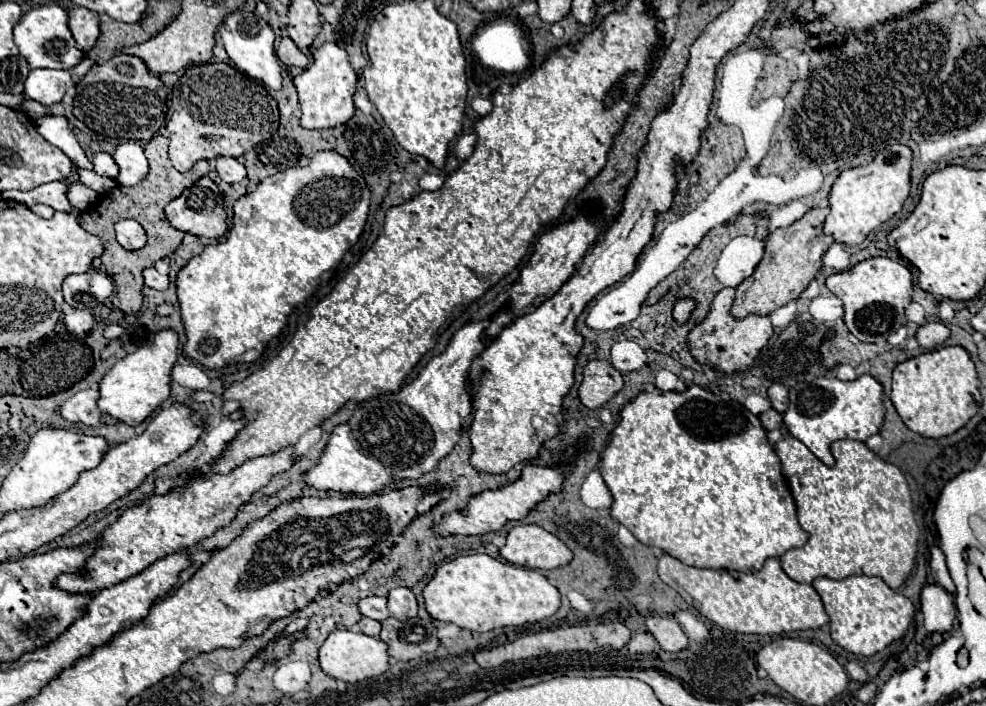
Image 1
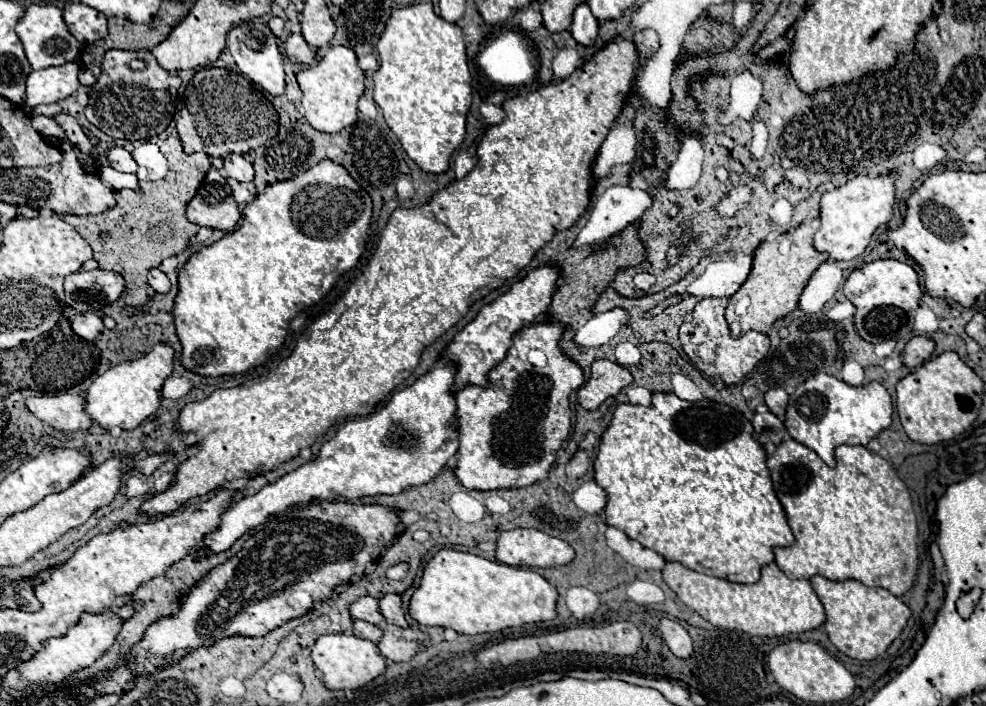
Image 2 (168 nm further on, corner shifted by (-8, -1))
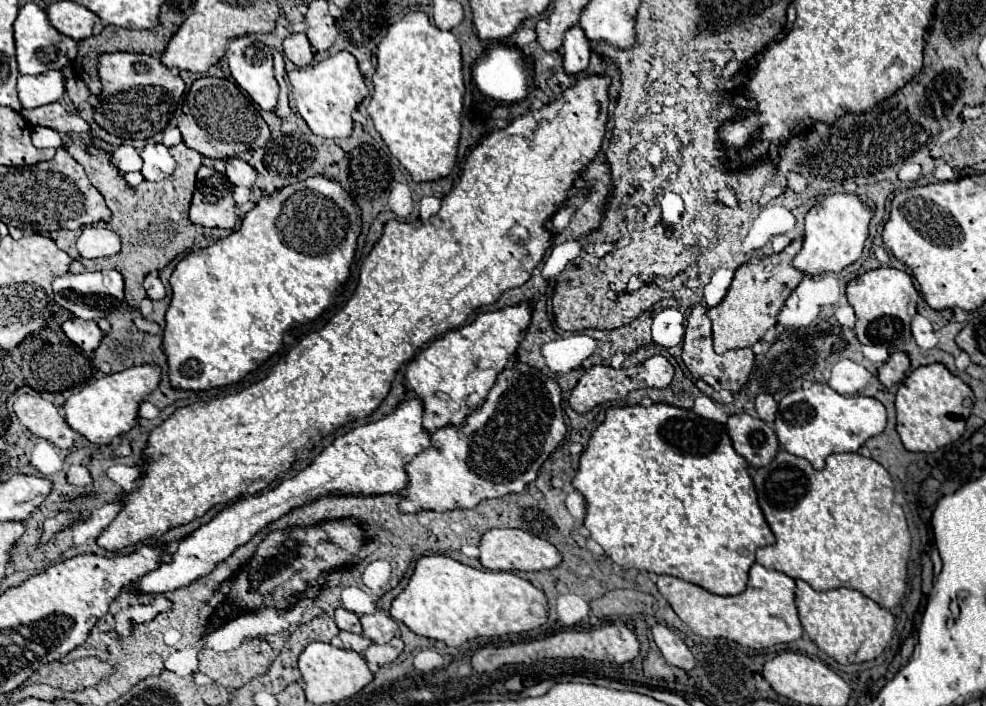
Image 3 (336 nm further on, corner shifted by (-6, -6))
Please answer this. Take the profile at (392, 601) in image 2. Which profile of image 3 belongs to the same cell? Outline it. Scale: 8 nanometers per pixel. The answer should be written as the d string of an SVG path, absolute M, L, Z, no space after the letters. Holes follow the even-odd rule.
M376 610L372 614L366 614L360 618L362 620L362 636L376 644L386 644L394 636L398 636L398 624L394 618L384 614L382 610Z

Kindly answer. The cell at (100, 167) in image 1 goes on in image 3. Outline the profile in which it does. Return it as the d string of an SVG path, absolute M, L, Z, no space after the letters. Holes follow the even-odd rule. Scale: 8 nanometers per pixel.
M122 144L112 152L112 162L116 164L116 168L124 174L124 172L136 172L142 168L142 158L138 154L138 150L134 146Z

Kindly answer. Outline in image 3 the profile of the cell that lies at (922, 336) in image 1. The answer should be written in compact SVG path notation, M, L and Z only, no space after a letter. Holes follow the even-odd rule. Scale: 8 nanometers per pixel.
M894 352L876 372L876 378L884 386L900 384L906 376L906 370L910 368L910 358L904 352Z

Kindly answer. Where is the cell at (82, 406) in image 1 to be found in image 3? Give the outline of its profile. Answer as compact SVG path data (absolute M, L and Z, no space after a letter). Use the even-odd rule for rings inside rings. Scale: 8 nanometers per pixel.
M22 394L14 402L18 420L38 438L52 442L58 448L72 448L76 432L64 422L60 408L32 394Z

